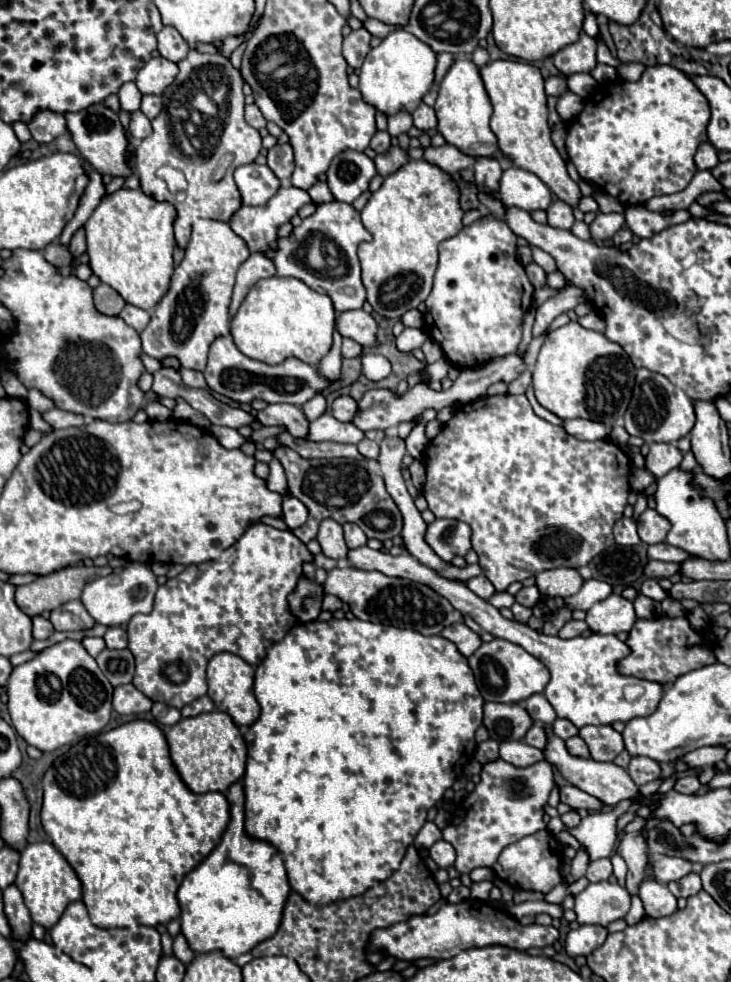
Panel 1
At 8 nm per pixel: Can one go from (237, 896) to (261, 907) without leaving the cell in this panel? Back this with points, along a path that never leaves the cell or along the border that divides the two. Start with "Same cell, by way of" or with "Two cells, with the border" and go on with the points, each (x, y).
Same cell, by way of (247, 905)

